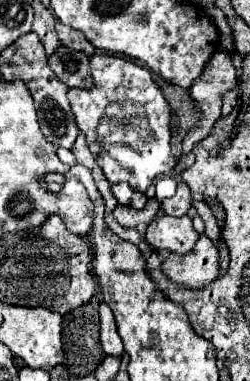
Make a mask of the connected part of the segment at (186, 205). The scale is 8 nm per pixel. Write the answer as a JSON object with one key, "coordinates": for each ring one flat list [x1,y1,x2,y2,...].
{"coordinates":[[178,183,178,189,176,189,176,195,174,195,174,197,162,201,164,211,166,211,168,215,176,215,176,217,186,215,188,209,190,209,190,205,192,205,190,189,188,189,188,185,184,185,184,183]]}

